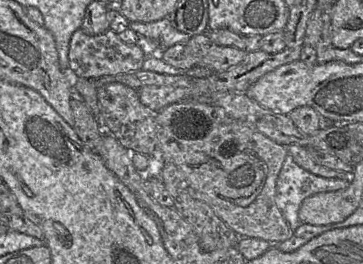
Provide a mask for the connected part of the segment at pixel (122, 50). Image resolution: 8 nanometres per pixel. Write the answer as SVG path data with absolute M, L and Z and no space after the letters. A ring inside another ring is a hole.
M82 28L76 30L69 44L69 74L73 78L95 80L104 76L115 76L142 69L146 56L136 44L123 42L111 29L99 35L89 35Z

